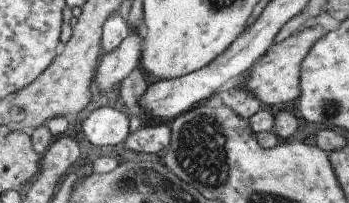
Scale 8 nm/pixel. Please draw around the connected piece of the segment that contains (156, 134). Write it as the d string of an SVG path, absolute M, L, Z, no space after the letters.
M156 124L156 126L139 127L136 132L127 136L123 144L128 150L134 152L146 152L146 154L157 154L166 149L169 141L170 130L167 125Z

